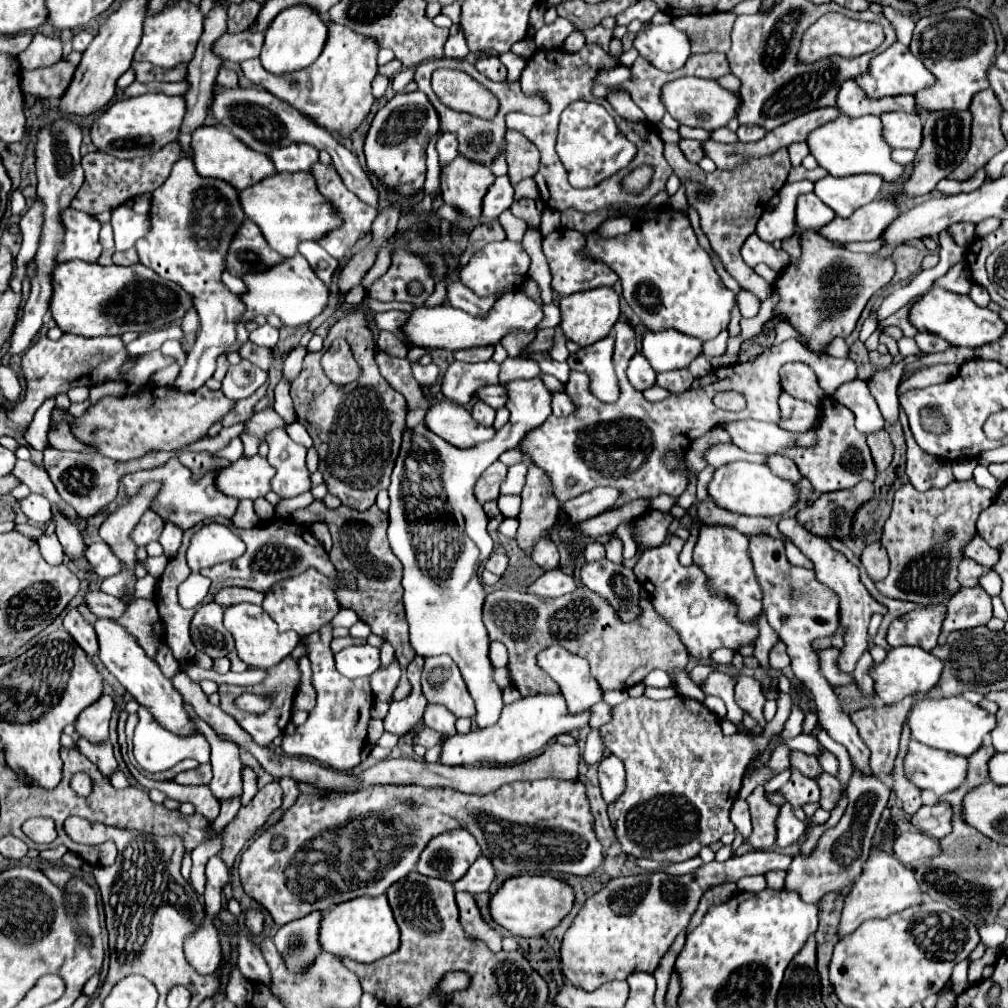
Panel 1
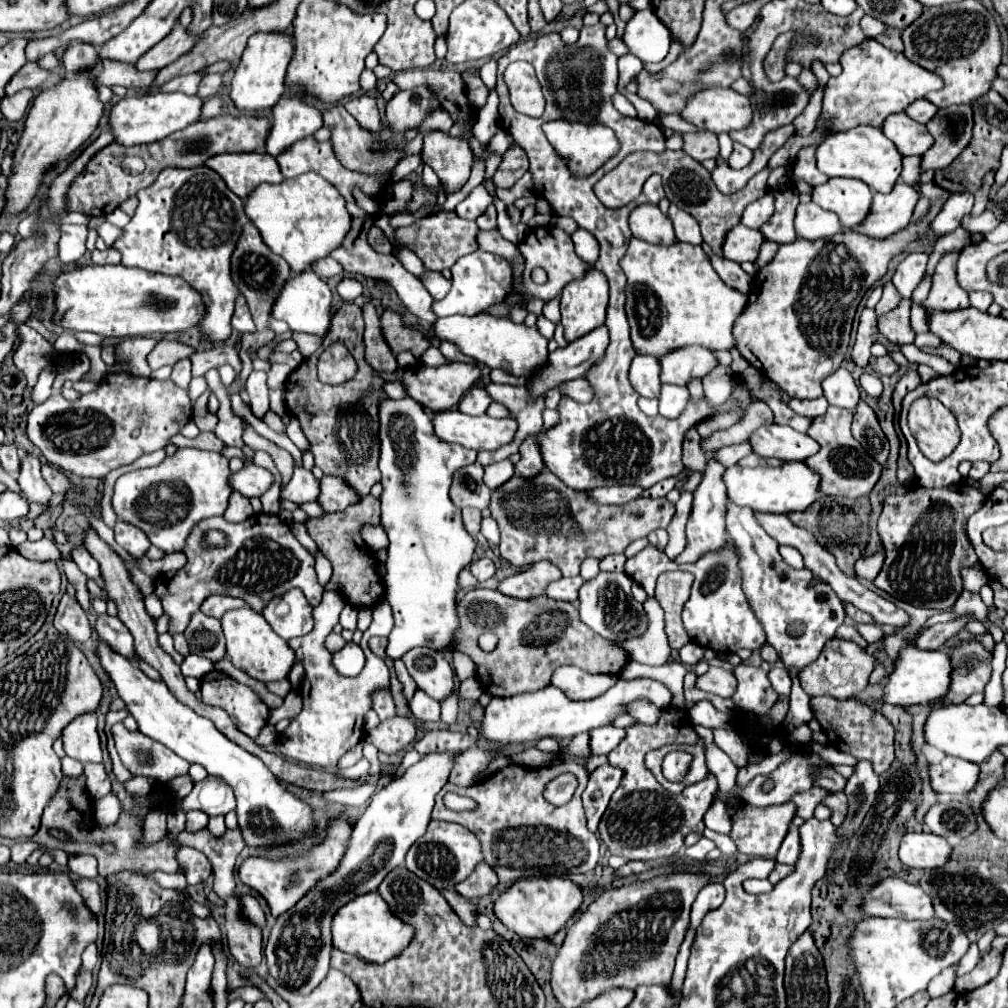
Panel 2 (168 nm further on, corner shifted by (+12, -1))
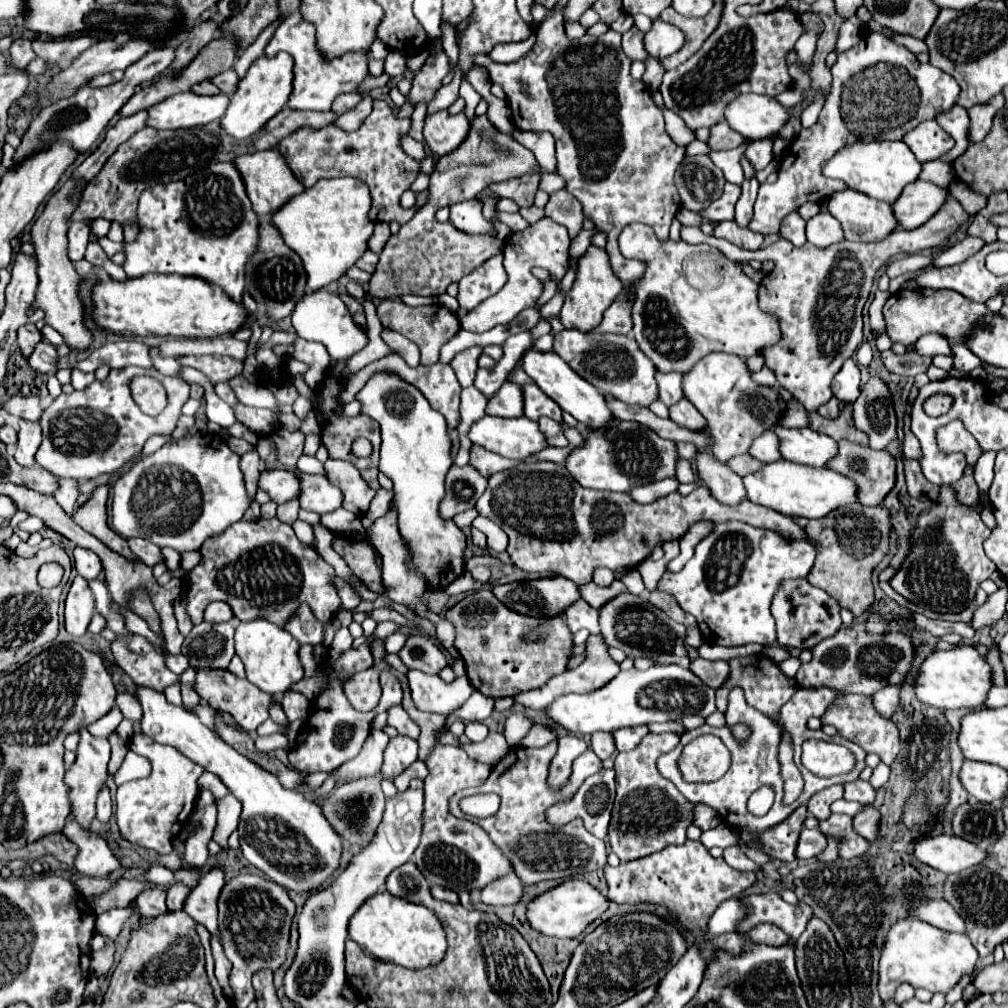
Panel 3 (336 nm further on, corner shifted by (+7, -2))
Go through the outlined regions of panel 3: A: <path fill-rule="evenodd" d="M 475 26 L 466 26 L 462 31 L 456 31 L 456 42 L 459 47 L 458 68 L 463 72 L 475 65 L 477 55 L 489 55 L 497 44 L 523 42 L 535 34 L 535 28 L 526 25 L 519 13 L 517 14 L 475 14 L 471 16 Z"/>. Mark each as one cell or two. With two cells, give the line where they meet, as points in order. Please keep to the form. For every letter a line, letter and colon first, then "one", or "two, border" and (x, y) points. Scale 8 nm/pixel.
A: one

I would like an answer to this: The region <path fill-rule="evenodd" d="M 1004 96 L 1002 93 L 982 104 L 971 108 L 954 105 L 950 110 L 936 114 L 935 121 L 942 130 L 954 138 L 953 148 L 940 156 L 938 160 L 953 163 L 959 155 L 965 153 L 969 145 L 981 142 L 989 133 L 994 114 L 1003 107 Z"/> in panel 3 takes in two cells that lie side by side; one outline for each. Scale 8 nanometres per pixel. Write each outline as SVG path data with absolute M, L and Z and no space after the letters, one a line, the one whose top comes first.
M999 93L987 102L976 104L967 109L970 124L966 131L966 139L970 145L985 139L991 129L994 114L1003 107L1003 103L1004 96Z
M954 105L950 110L936 114L934 120L937 121L942 130L945 130L949 136L954 138L955 142L953 148L940 156L938 160L953 163L959 155L965 153L965 150L970 145L970 142L966 139L966 131L968 131L970 124L967 109Z

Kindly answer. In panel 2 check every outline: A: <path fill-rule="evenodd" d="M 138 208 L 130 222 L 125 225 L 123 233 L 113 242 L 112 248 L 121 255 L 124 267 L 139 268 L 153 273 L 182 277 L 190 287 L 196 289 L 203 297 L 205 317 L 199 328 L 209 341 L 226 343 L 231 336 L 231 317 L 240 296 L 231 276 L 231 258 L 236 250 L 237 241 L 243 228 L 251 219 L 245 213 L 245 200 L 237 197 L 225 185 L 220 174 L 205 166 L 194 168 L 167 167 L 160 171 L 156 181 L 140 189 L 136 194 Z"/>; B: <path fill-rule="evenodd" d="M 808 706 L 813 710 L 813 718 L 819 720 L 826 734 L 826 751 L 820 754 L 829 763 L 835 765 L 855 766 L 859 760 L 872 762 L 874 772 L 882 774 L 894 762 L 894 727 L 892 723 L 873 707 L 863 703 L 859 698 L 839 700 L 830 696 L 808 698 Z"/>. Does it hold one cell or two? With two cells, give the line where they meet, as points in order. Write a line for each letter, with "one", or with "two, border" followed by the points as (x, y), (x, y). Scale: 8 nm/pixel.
A: one
B: two, border (828, 746), (835, 746), (840, 750), (847, 751), (859, 759)

